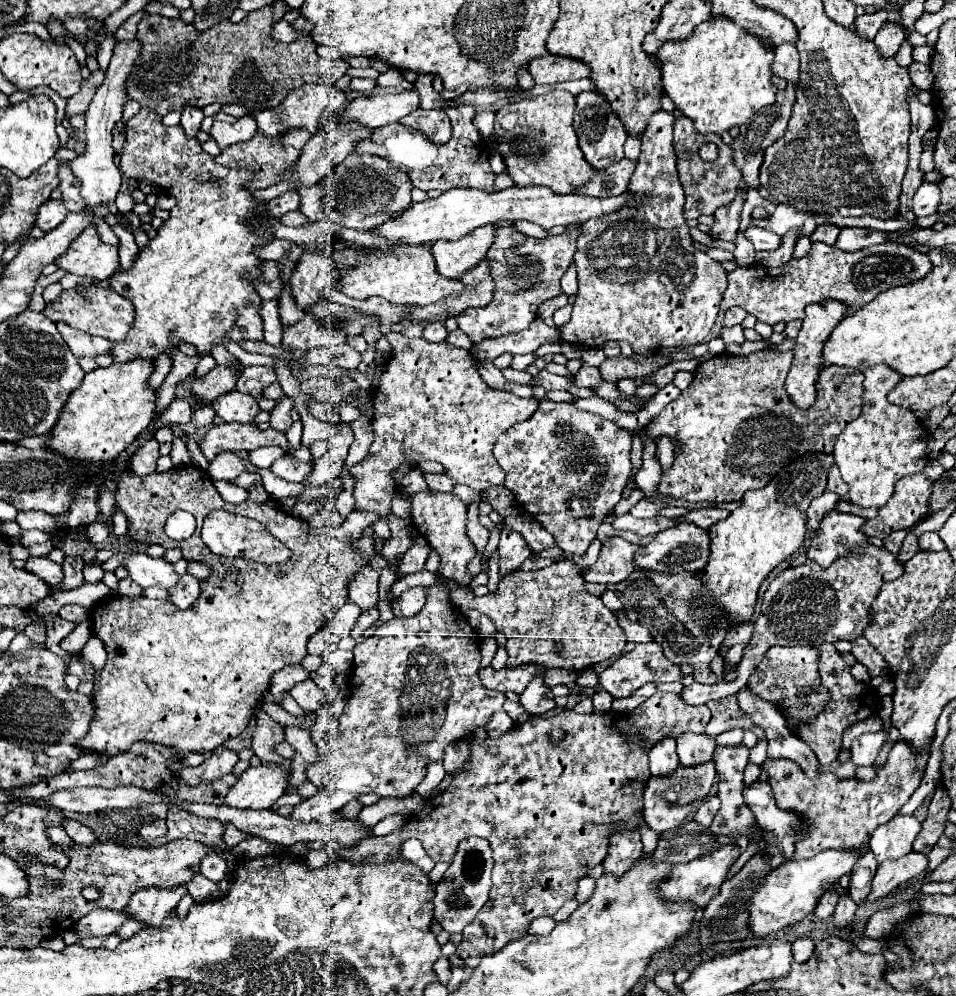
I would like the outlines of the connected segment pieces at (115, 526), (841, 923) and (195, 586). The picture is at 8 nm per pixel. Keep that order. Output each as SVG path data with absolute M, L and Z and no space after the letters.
M114 506L114 511L111 518L112 532L118 536L122 537L127 533L127 517L119 509L118 506Z
M841 896L837 908L835 908L833 916L831 916L833 924L839 926L839 928L845 928L847 924L851 924L851 920L855 916L855 910L857 910L857 904L849 896Z
M183 574L179 584L169 590L169 598L177 608L191 608L193 602L199 598L199 578L191 574Z

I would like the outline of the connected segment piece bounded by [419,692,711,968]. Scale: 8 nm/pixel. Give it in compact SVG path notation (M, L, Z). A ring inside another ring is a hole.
M655 692L647 702L643 702L635 712L629 712L625 716L613 712L613 716L609 714L577 714L577 712L571 712L571 710L565 710L563 714L557 714L557 716L551 716L551 718L545 718L545 716L531 716L529 720L521 722L521 724L515 724L505 736L497 738L497 740L487 740L483 744L471 744L471 760L459 770L455 772L455 780L453 784L441 792L439 796L435 798L429 798L423 806L423 810L419 814L423 814L425 818L425 824L423 824L423 834L421 834L421 842L423 842L423 848L425 852L431 856L433 862L449 862L457 850L457 844L467 838L467 836L479 836L479 838L485 838L489 840L491 848L493 848L493 860L495 868L493 868L493 886L490 890L489 899L487 904L483 906L483 910L477 914L477 922L471 922L465 930L463 930L463 940L461 944L457 946L457 956L463 958L463 962L469 966L469 968L477 968L479 960L483 956L493 956L497 954L509 940L517 940L521 936L527 934L529 930L529 924L533 918L537 916L553 916L567 900L571 900L575 896L575 890L577 890L577 882L581 880L581 876L585 876L595 864L603 862L605 854L607 854L607 846L609 846L609 834L613 830L621 830L621 828L637 828L639 826L639 820L641 820L641 808L643 808L643 800L641 800L641 794L643 794L643 782L649 778L649 748L653 748L657 744L657 740L663 740L663 738L677 738L685 732L705 732L705 726L711 718L711 712L707 706L699 704L699 706L691 706L691 704L685 704L685 700L681 700L681 696L677 694L671 694L671 692ZM551 728L563 728L565 730L565 738L563 742L559 744L551 744L549 742L549 730Z

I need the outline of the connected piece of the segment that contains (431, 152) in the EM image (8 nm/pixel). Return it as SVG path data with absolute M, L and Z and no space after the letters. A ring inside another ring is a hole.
M473 106L447 108L447 114L451 118L453 136L445 146L431 144L431 140L425 134L395 122L385 128L377 128L369 140L361 140L357 144L357 152L377 154L389 160L389 164L393 164L395 168L399 166L403 172L407 172L413 186L419 190L435 188L445 192L455 186L455 188L481 188L485 192L493 192L495 172L489 166L489 150L471 122L475 116L475 108ZM481 142L483 142L483 148L481 148Z

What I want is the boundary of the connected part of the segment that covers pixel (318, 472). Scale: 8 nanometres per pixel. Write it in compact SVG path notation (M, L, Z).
M341 422L339 432L335 434L335 438L331 438L331 446L329 446L327 454L313 462L313 470L303 480L303 484L305 486L323 486L331 478L339 476L351 442L353 442L353 430L351 430L351 426L347 422Z

